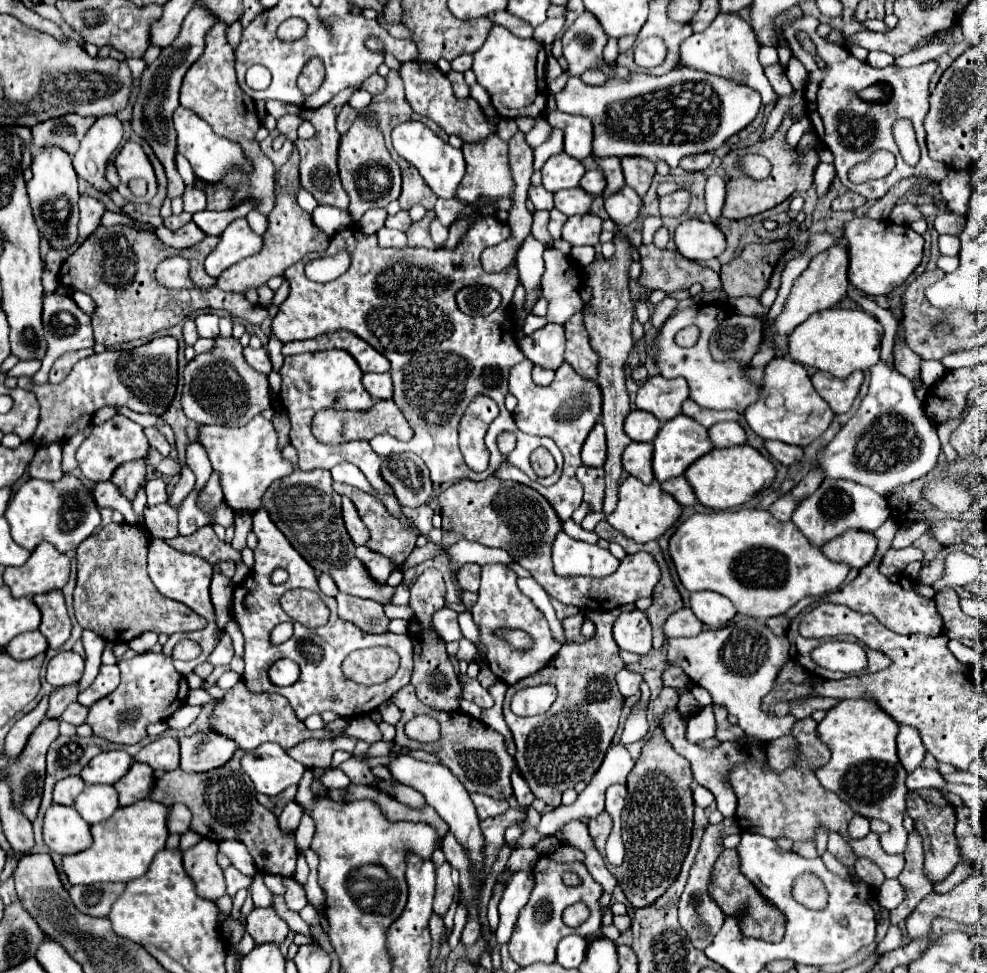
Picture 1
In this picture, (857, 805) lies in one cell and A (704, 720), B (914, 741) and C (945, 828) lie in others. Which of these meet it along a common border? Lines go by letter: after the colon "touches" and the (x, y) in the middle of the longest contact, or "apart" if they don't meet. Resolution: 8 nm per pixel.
A: apart
B: touches (897, 751)
C: touches (906, 802)

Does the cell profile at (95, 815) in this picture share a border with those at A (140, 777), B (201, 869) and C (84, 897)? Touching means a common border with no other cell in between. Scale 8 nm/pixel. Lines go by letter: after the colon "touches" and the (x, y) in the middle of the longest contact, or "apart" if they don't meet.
A: touches (117, 794)
B: apart
C: apart

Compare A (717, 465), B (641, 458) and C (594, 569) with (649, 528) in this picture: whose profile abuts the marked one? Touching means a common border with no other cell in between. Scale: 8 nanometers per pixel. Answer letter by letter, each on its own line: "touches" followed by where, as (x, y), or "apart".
A: apart
B: touches (640, 479)
C: apart

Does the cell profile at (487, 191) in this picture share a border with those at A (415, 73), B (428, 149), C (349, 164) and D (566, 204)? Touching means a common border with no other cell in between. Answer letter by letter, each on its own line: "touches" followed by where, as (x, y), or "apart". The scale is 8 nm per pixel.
A: touches (480, 139)
B: touches (464, 174)
C: apart
D: apart

